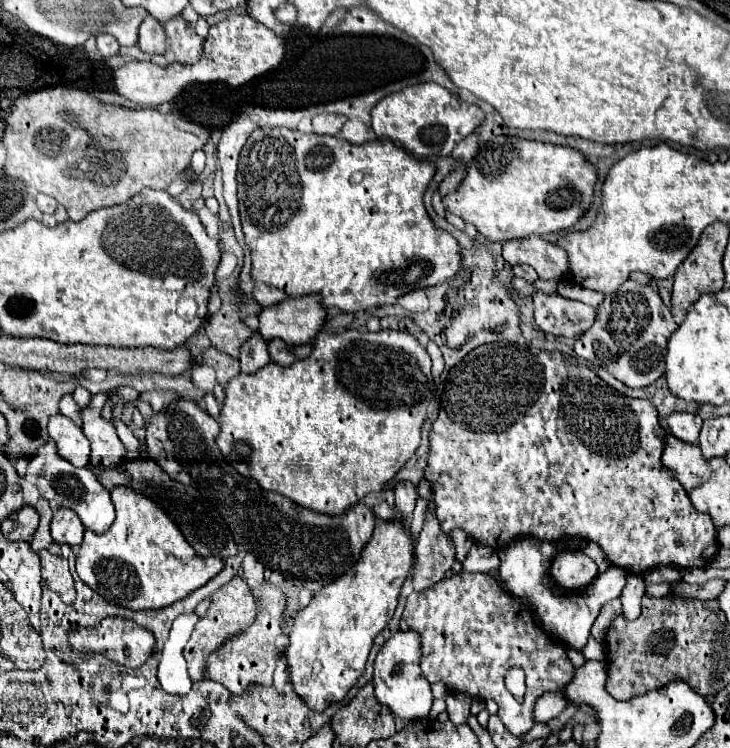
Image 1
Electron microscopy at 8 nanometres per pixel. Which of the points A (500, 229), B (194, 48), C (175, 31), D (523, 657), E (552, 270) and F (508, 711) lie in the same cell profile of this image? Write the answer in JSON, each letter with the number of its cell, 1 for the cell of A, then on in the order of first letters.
{"A":1,"B":2,"C":2,"D":3,"E":4,"F":3}

